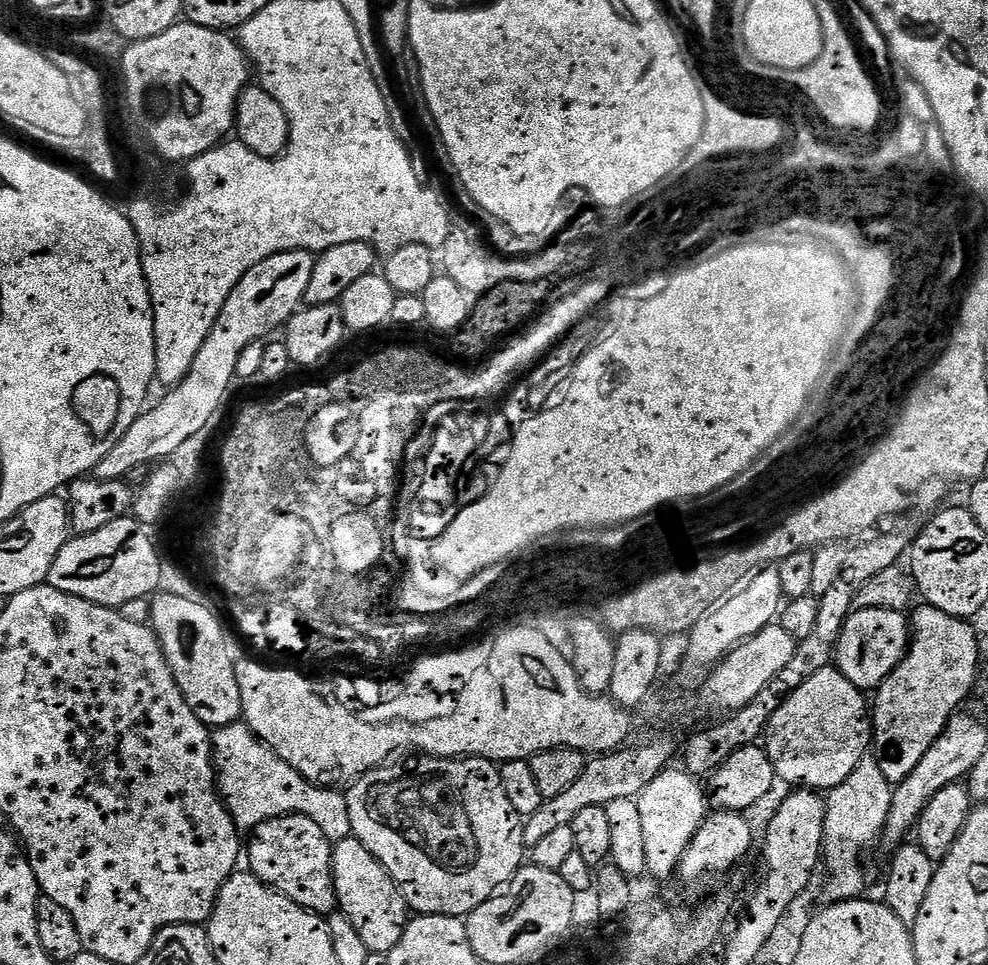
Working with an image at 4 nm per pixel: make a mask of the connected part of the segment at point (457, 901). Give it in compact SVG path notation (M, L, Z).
M427 754L417 755L417 760L408 760L405 764L389 762L378 768L371 768L365 776L360 776L352 781L347 789L348 809L350 810L350 826L352 835L394 878L402 898L406 901L413 913L422 916L458 916L467 918L472 911L482 902L486 902L501 890L507 889L515 878L515 874L526 864L526 849L522 842L522 830L524 829L525 817L514 810L510 798L506 798L506 790L502 790L502 778L499 767L491 760L484 760L480 756L462 756L459 758L445 758L442 756L430 756Z

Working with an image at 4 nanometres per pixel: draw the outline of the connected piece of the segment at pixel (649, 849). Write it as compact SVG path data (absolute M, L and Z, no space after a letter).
M669 766L661 771L636 798L644 838L645 871L649 875L652 874L656 878L666 878L671 873L673 875L679 867L685 850L688 849L690 842L693 840L694 834L704 823L704 817L708 814L708 809L704 806L704 800L706 804L706 796L705 793L703 796L699 784L701 783L695 777L689 775L688 772L676 766Z

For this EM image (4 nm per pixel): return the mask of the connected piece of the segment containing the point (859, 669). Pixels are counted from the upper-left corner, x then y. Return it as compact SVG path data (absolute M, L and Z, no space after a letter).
M856 608L846 618L846 626L842 626L842 632L836 646L834 667L843 676L850 678L850 682L854 682L854 686L858 686L861 692L868 694L879 688L881 682L904 660L909 643L910 620L905 613L882 610L881 608Z

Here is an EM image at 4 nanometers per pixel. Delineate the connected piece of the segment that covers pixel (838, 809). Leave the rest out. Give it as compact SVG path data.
M866 758L858 762L854 774L838 786L834 786L824 802L823 863L828 864L828 874L824 881L823 899L828 904L838 904L842 900L854 900L864 888L864 868L860 865L860 855L875 840L881 839L892 805L893 785L889 784L886 774L882 774L879 759Z

